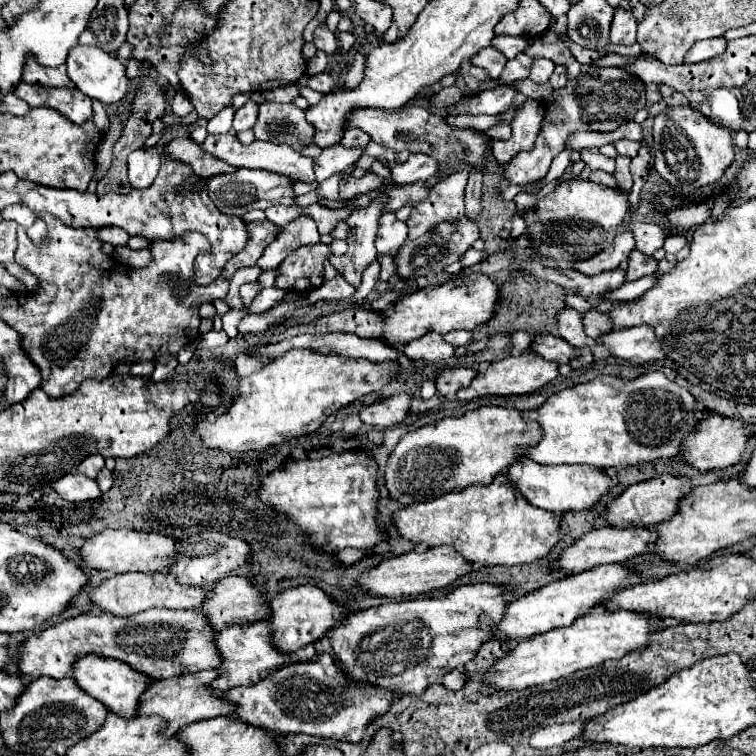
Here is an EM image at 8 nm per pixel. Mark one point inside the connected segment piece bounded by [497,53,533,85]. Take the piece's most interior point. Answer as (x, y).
(518, 68)

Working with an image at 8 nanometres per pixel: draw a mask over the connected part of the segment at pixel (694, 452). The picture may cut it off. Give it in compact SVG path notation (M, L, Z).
M711 415L709 419L699 423L699 429L695 429L695 433L683 443L683 461L687 461L689 465L693 465L699 471L709 471L709 469L725 469L729 465L739 463L747 441L753 437L755 433L749 429L747 423L743 423L737 417L721 417L721 415Z

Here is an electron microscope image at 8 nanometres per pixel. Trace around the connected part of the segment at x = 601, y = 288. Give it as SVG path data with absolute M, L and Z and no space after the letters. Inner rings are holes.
M523 259L521 267L529 277L545 279L545 281L561 285L567 291L565 305L577 309L581 315L595 309L601 303L605 293L617 289L625 281L623 269L613 269L613 271L605 271L605 273L589 277L589 275L583 275L581 271L575 271L575 269L565 269L565 271L563 269L549 269L533 259Z

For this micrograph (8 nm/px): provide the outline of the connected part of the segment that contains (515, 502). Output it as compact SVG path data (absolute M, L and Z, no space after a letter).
M499 475L491 485L473 485L457 493L447 493L427 503L413 503L395 515L399 533L413 543L451 545L467 561L483 565L521 565L547 557L561 541L559 515L533 507L507 475Z

